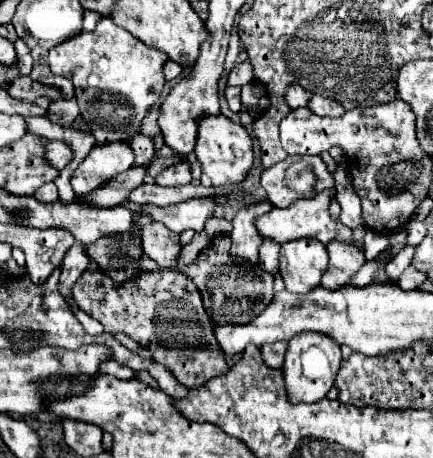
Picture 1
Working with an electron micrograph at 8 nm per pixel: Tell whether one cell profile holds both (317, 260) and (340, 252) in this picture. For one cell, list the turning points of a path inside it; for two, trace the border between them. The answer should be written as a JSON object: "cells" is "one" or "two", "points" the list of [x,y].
{"cells":"two","points":[[321,286],[321,279],[323,278],[323,275],[327,272],[327,267],[329,264],[329,256],[326,246]]}

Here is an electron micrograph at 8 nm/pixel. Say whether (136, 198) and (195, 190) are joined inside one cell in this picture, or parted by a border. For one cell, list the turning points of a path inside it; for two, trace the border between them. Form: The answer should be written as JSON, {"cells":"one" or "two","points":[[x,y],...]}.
{"cells":"one","points":[[139,198]]}

